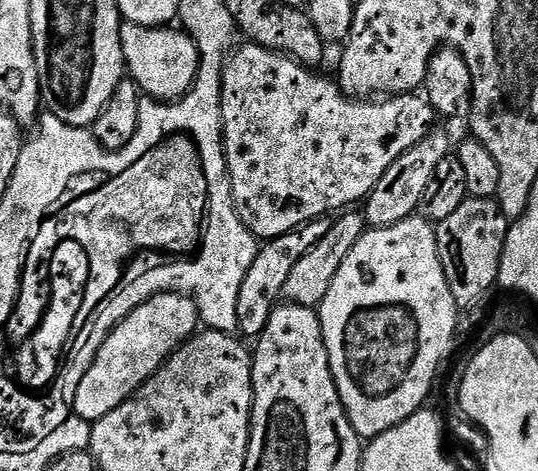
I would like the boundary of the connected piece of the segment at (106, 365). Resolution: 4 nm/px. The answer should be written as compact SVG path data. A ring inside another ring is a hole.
M160 292L143 302L126 320L116 324L103 346L97 351L79 390L75 390L73 411L90 422L102 420L111 410L129 400L164 366L172 352L177 351L199 328L197 303L179 292Z

